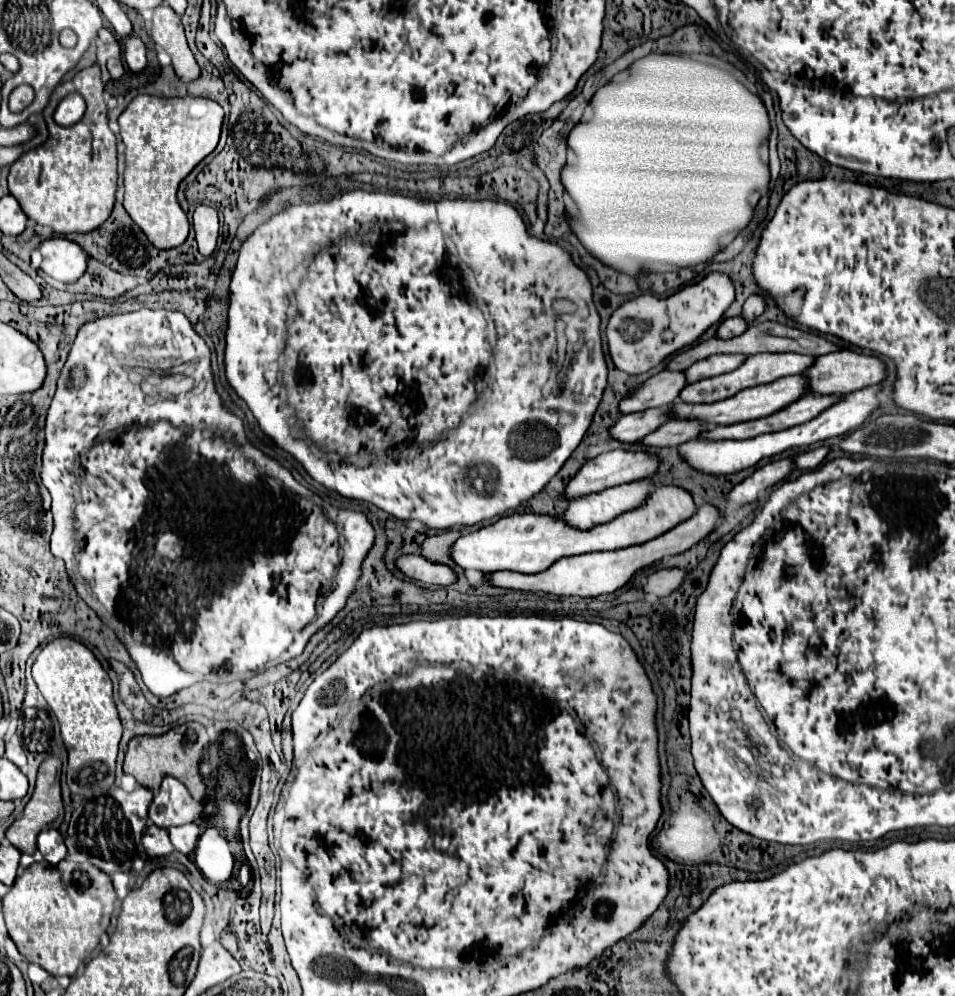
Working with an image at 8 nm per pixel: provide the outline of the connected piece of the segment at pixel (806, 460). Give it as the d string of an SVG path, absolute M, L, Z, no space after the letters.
M820 446L820 448L814 448L814 450L808 450L808 452L802 452L794 458L794 466L798 470L816 470L824 460L826 456L830 454L830 446Z

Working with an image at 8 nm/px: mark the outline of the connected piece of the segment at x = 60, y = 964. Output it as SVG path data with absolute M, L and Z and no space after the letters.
M42 860L28 866L16 878L2 900L2 912L8 936L28 962L42 966L54 976L72 978L106 932L114 912L114 900L116 892L110 876L92 864L62 860L58 866L52 866Z

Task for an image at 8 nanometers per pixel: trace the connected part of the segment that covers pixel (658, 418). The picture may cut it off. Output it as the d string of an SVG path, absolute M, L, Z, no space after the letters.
M652 408L644 412L624 414L610 428L610 438L622 444L632 444L644 438L646 434L654 432L666 420L670 420L670 416L666 416L666 408Z

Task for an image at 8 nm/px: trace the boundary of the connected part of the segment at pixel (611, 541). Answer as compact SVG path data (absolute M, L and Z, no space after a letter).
M674 486L654 488L642 506L628 510L606 524L596 524L588 530L570 526L566 520L558 516L514 512L490 526L480 528L474 534L458 538L456 544L452 546L452 558L460 568L474 568L488 574L498 570L536 574L550 568L550 564L554 564L564 556L576 556L576 554L588 554L600 550L620 550L620 548L648 542L672 530L680 522L688 520L694 512L696 512L696 504L692 496L686 490Z

